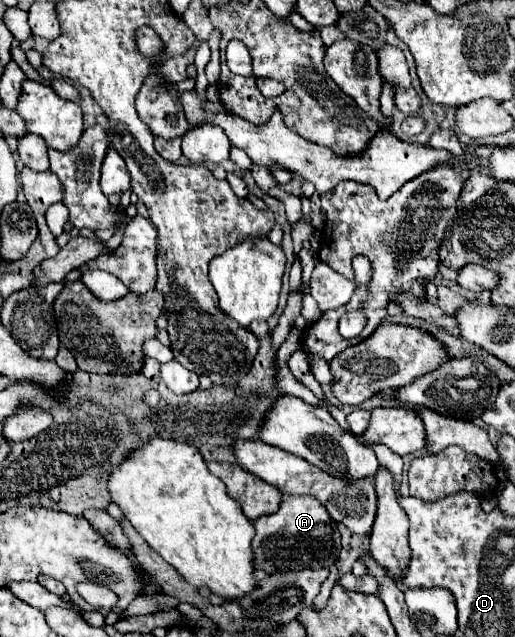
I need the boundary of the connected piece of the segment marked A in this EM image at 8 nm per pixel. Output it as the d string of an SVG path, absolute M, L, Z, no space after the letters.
M283 497L279 511L253 521L253 567L265 573L289 573L297 569L331 567L341 551L337 523L313 497Z

